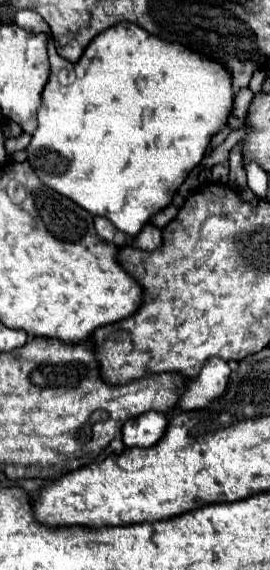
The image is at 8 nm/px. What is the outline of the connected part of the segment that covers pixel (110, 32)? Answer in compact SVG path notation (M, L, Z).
M128 22L112 26L106 32L98 34L98 38L94 38L94 42L90 42L90 46L84 50L82 58L72 66L72 70L76 72L76 80L68 86L62 86L58 82L56 70L52 70L50 82L46 84L46 90L42 94L42 106L38 110L38 128L34 132L34 140L30 142L30 148L26 148L26 154L28 154L26 160L30 162L30 168L36 172L36 176L40 178L42 184L46 184L52 190L56 190L58 194L70 198L72 202L76 202L80 208L88 210L90 214L108 218L120 232L124 232L128 236L138 236L140 230L148 224L148 220L172 202L178 186L186 180L190 170L196 164L200 164L200 160L206 156L210 138L216 136L220 132L220 128L226 124L226 118L234 104L230 76L226 74L226 70L222 70L222 66L216 66L216 62L210 62L210 60L186 50L184 46L178 46L172 42L162 42L160 38L150 36L140 26L128 24Z

